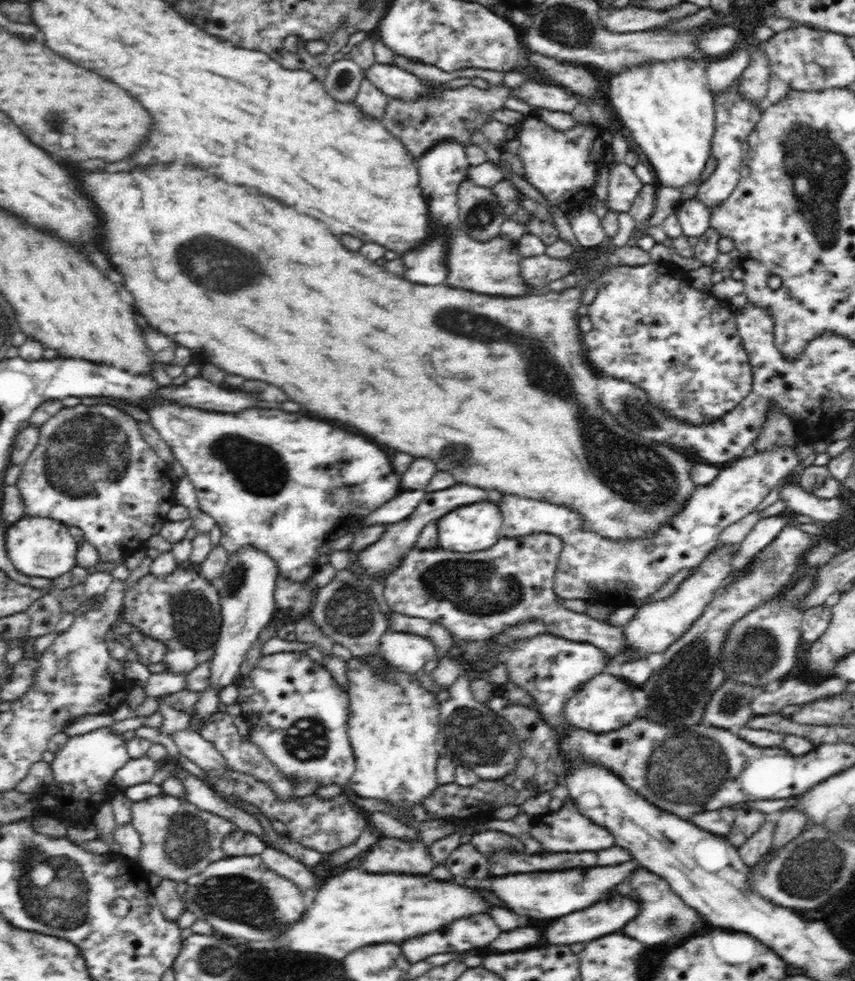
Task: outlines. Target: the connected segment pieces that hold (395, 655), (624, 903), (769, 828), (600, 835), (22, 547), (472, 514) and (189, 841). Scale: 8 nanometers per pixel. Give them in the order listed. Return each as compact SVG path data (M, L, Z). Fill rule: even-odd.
M407 632L384 633L379 640L381 658L395 670L416 674L428 662L436 659L436 649L425 636Z
M612 898L608 902L598 902L594 906L588 906L584 910L578 910L578 912L572 912L568 916L562 916L562 918L556 918L554 922L550 922L546 926L546 932L544 934L544 940L546 942L540 942L540 944L556 944L556 946L566 946L566 944L578 944L578 942L590 942L596 940L604 934L610 934L610 932L616 932L620 930L626 922L635 919L638 914L639 906L635 900L630 898Z
M775 816L767 818L760 828L738 848L739 855L746 866L752 868L762 860L762 856L769 853L776 828L775 820Z
M569 796L564 799L565 803L559 811L550 812L530 824L530 834L542 845L542 854L596 852L614 846L614 836L606 828L594 824L580 813Z
M25 516L6 530L5 548L18 572L33 578L57 579L77 565L79 544L60 521Z
M488 500L456 508L438 522L439 548L458 553L472 553L493 548L494 544L503 538L502 518L499 508Z
M164 792L160 796L150 796L146 800L132 801L130 823L138 831L142 842L135 860L138 866L142 867L147 874L153 872L160 878L178 883L187 882L191 876L204 872L209 864L224 858L222 846L229 841L229 834L239 829L229 820L194 806L185 797L174 797Z

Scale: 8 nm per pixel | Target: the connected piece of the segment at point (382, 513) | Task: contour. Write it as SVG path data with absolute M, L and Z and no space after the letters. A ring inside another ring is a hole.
M416 490L412 492L402 491L395 498L392 498L384 507L378 508L369 516L359 518L359 524L370 527L374 524L394 524L401 520L406 520L414 510L418 508L420 502L424 499L425 490Z

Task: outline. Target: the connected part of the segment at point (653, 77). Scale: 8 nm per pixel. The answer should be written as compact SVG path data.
M677 59L672 61L655 61L642 67L633 67L608 82L609 98L612 106L622 120L622 126L630 130L630 136L655 172L657 185L684 188L692 182L702 182L702 168L711 157L710 146L714 139L716 125L714 96L710 90L706 75L705 62Z

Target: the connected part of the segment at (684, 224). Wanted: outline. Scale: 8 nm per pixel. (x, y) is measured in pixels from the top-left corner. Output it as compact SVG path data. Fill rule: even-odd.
M695 196L687 201L682 201L676 209L675 214L681 224L683 235L688 238L703 236L710 228L710 210Z

